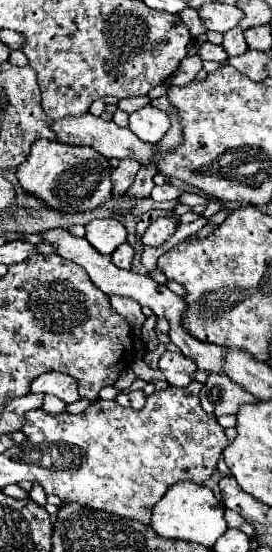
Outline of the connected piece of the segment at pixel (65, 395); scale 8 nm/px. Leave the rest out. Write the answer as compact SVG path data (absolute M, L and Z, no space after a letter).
M44 373L44 375L36 377L32 381L30 391L32 393L44 393L44 395L46 393L48 395L56 395L64 403L74 403L74 401L80 399L78 383L74 381L74 377L62 375L62 373Z

